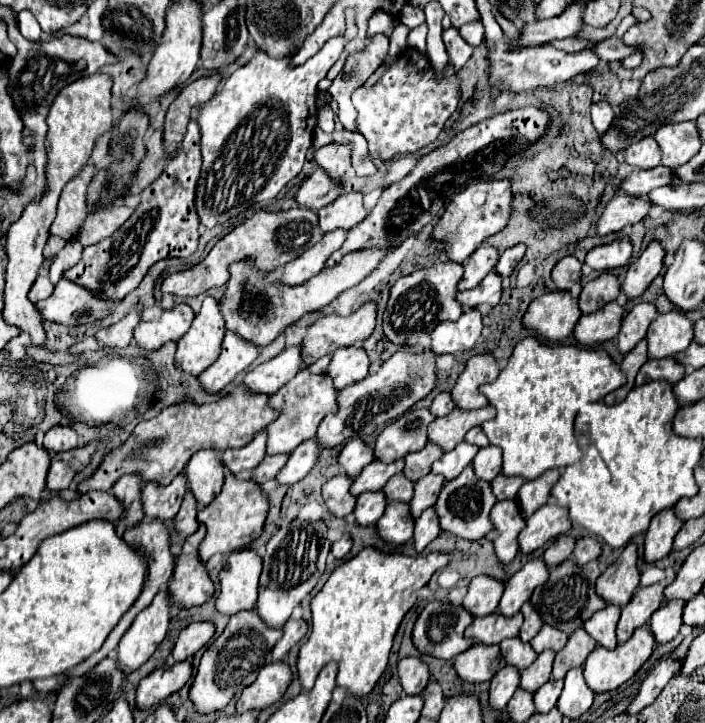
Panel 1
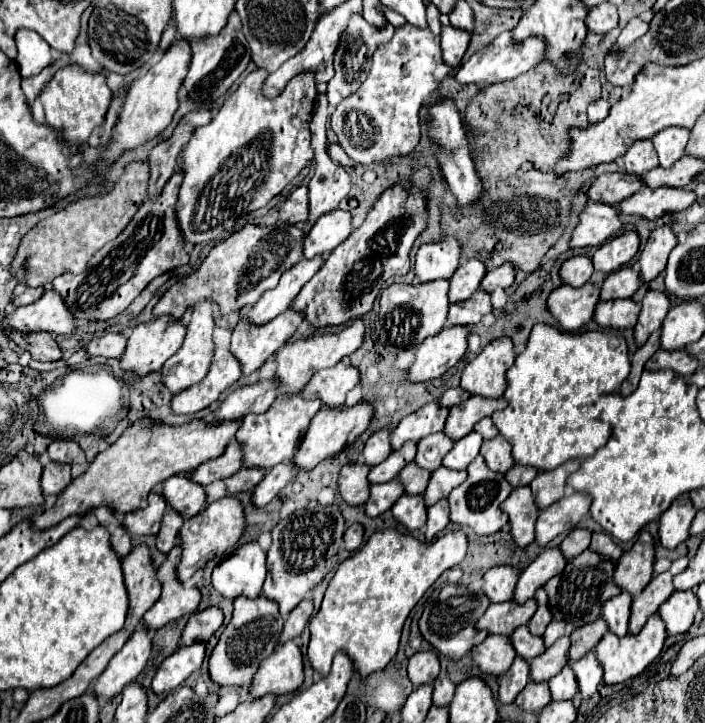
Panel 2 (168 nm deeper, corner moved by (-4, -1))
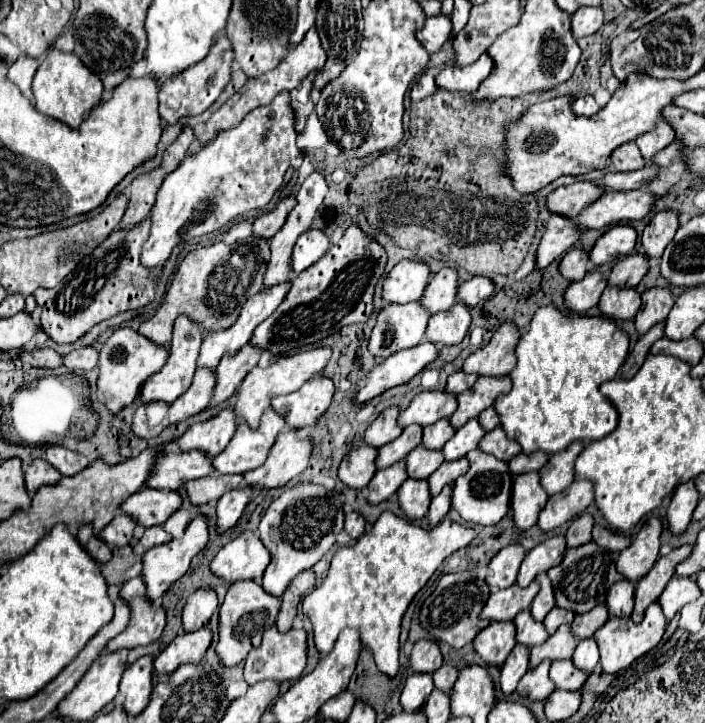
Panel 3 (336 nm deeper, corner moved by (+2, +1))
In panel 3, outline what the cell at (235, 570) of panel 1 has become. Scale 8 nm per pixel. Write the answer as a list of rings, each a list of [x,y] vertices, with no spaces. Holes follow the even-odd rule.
[[[243,531],[229,541],[213,559],[211,571],[231,583],[241,579],[261,579],[269,565],[269,551],[255,531]]]

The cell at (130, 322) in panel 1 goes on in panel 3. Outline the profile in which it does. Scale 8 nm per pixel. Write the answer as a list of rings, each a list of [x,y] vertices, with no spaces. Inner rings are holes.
[[[87,345],[87,347],[79,347],[75,351],[71,351],[69,355],[63,357],[63,365],[67,369],[71,369],[73,373],[77,371],[91,371],[97,365],[97,349]]]

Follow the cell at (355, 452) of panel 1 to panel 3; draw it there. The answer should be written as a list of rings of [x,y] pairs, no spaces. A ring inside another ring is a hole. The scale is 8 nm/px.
[[[391,405],[387,409],[383,409],[377,419],[367,427],[367,433],[365,433],[365,441],[373,447],[383,447],[385,443],[397,439],[401,435],[401,425],[397,423],[397,417],[399,417],[399,407]]]

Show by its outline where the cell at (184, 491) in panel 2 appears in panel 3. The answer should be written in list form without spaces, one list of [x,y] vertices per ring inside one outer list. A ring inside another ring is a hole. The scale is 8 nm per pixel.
[[[139,489],[121,503],[121,513],[135,519],[141,527],[163,525],[171,513],[181,507],[181,495],[177,491]]]

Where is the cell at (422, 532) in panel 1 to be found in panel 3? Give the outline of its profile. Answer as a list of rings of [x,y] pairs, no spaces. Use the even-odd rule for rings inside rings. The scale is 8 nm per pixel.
[[[447,485],[447,487],[443,487],[443,491],[437,497],[433,497],[431,507],[429,507],[431,525],[437,525],[451,509],[451,491],[453,491],[453,485]]]

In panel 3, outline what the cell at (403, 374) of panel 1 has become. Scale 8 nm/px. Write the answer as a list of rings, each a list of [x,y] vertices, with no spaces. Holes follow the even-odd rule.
[[[285,427],[277,435],[265,463],[253,471],[243,473],[245,485],[275,489],[283,487],[301,471],[305,471],[311,453],[311,441],[305,435],[301,437],[303,439],[297,439],[297,431],[289,431],[289,427]]]

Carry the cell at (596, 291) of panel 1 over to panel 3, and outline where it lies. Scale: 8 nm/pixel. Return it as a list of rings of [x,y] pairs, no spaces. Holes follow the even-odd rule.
[[[639,253],[627,255],[625,259],[615,263],[615,267],[611,271],[611,277],[609,277],[609,285],[615,285],[615,287],[637,287],[637,283],[643,279],[647,269],[649,269],[647,255],[643,255],[643,253],[641,255]]]

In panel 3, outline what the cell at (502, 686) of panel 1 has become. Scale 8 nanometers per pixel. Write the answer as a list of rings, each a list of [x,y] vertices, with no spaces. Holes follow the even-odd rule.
[[[517,643],[501,667],[501,691],[505,695],[511,695],[517,689],[519,679],[527,673],[527,669],[529,669],[529,649]]]

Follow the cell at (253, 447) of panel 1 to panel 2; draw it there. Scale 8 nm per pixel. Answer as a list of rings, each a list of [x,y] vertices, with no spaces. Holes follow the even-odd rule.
[[[233,439],[227,445],[227,449],[225,449],[225,453],[221,457],[209,459],[203,465],[199,465],[191,473],[191,479],[197,481],[197,483],[203,483],[203,485],[209,485],[209,483],[213,483],[217,479],[231,477],[241,467],[243,467],[243,445],[237,439]]]

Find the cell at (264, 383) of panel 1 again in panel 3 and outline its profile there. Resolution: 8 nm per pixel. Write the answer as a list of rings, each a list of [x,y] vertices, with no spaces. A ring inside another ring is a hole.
[[[223,409],[217,417],[189,427],[189,431],[185,431],[185,435],[181,435],[175,443],[179,445],[181,451],[197,449],[203,451],[207,457],[215,457],[227,447],[229,439],[233,437],[233,431],[235,431],[233,411]]]

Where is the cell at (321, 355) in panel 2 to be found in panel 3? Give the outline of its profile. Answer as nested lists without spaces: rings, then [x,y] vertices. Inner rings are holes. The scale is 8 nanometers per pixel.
[[[317,347],[317,349],[311,349],[311,351],[301,351],[297,355],[291,355],[291,357],[279,357],[273,365],[261,369],[261,367],[255,367],[247,373],[247,377],[243,379],[235,399],[233,399],[233,413],[239,421],[247,423],[249,427],[257,427],[263,411],[269,407],[271,399],[277,397],[277,395],[285,395],[285,393],[293,393],[297,391],[305,381],[309,381],[313,375],[321,373],[323,367],[327,365],[331,357],[331,349],[327,347]]]

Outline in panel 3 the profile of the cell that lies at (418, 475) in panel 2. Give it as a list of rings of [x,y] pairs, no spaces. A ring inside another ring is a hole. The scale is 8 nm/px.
[[[415,447],[407,455],[407,473],[413,479],[427,479],[443,461],[445,461],[445,457],[441,451]]]

